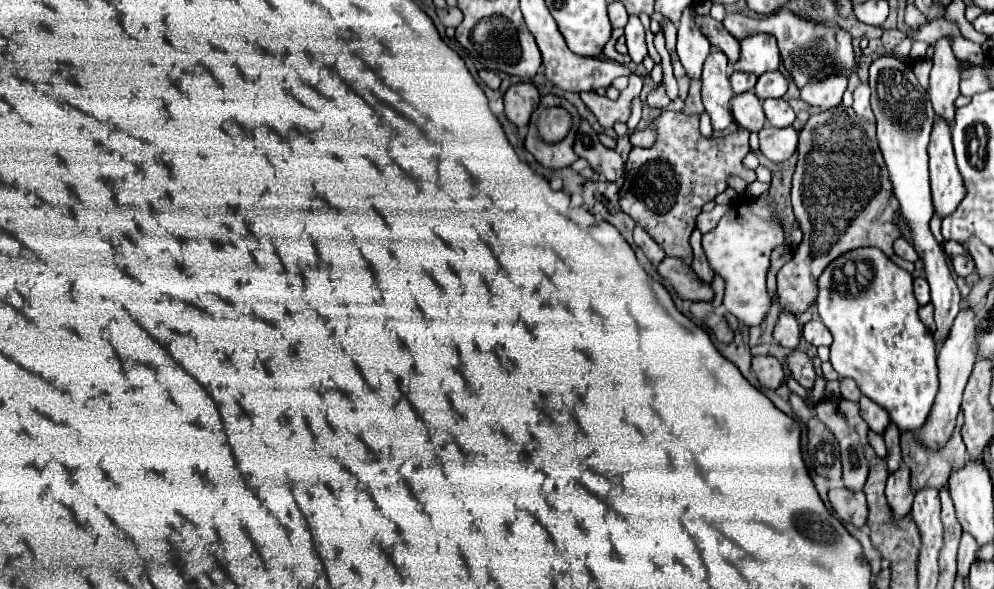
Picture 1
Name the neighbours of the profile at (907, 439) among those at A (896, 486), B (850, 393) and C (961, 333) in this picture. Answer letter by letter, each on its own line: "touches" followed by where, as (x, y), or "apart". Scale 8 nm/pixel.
A: touches (910, 474)
B: apart
C: touches (942, 444)

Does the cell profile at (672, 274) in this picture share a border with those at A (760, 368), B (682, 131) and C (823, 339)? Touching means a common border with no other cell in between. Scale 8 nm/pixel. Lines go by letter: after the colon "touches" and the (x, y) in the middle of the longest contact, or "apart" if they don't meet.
A: apart
B: touches (679, 258)
C: apart

